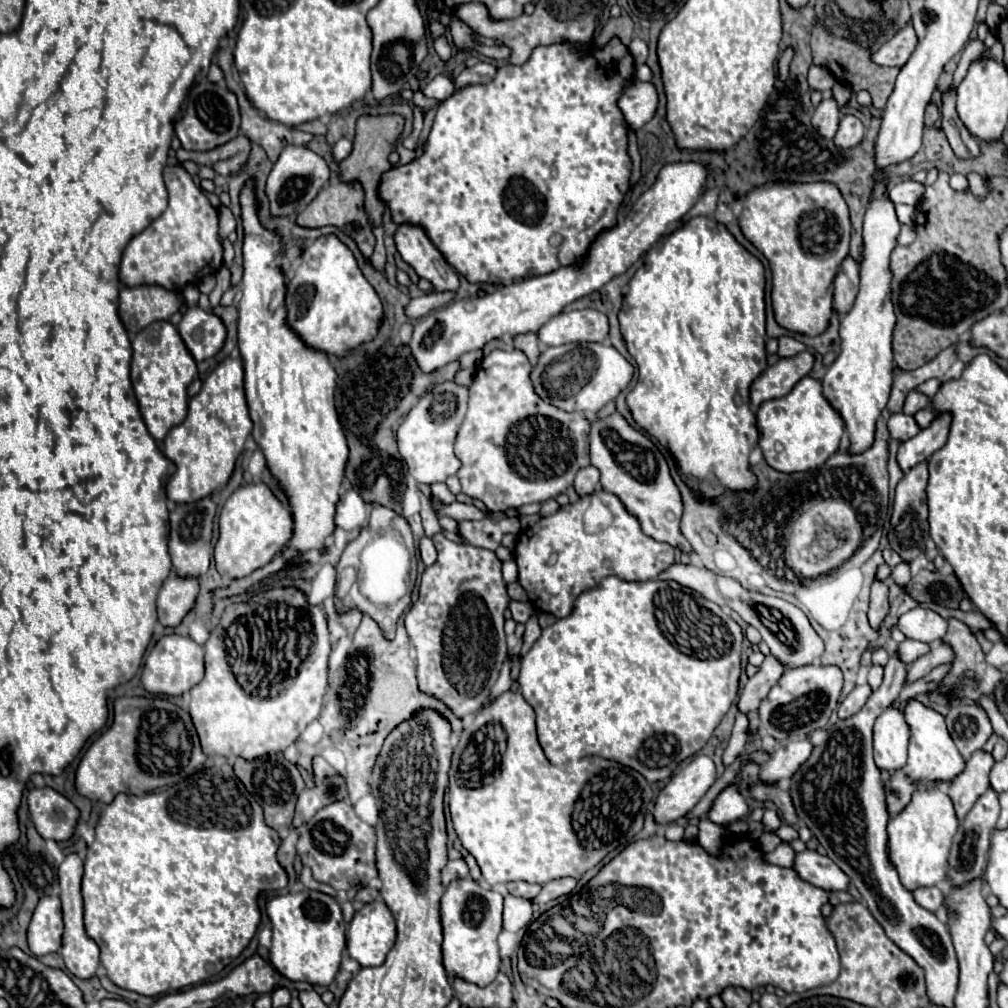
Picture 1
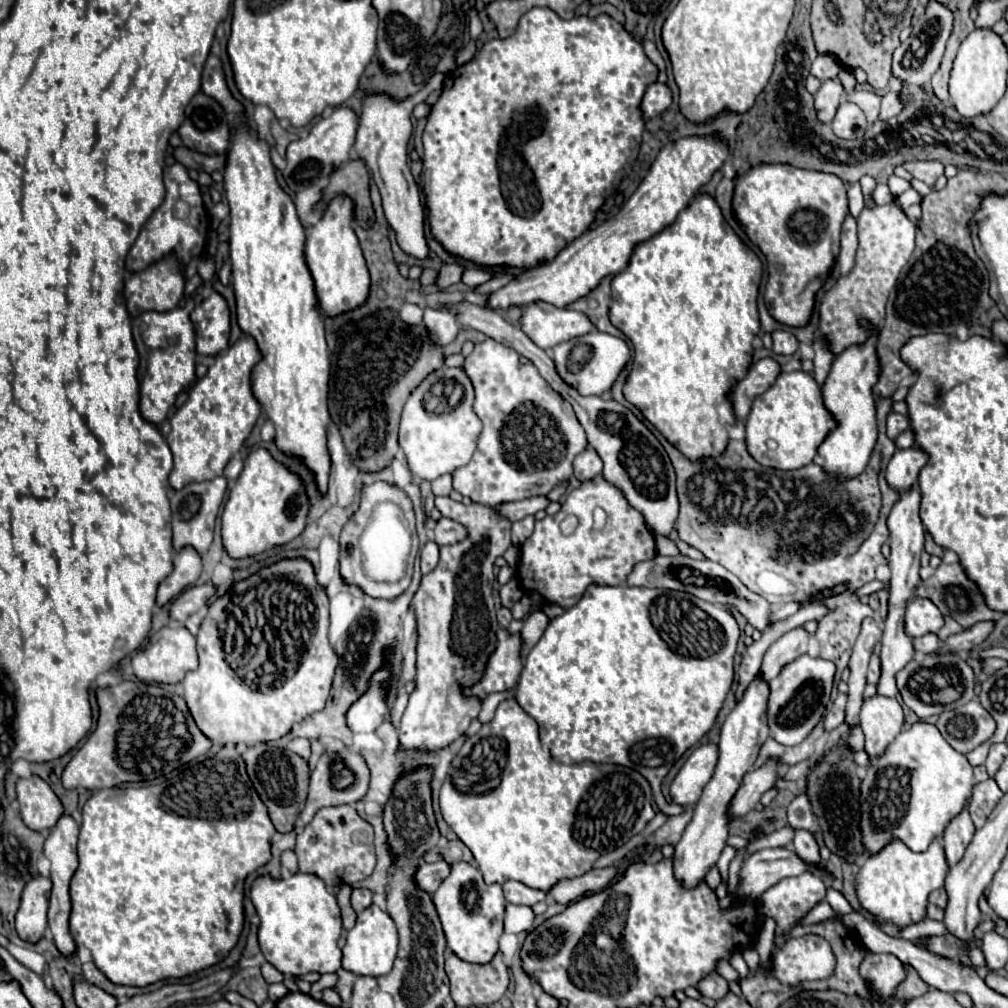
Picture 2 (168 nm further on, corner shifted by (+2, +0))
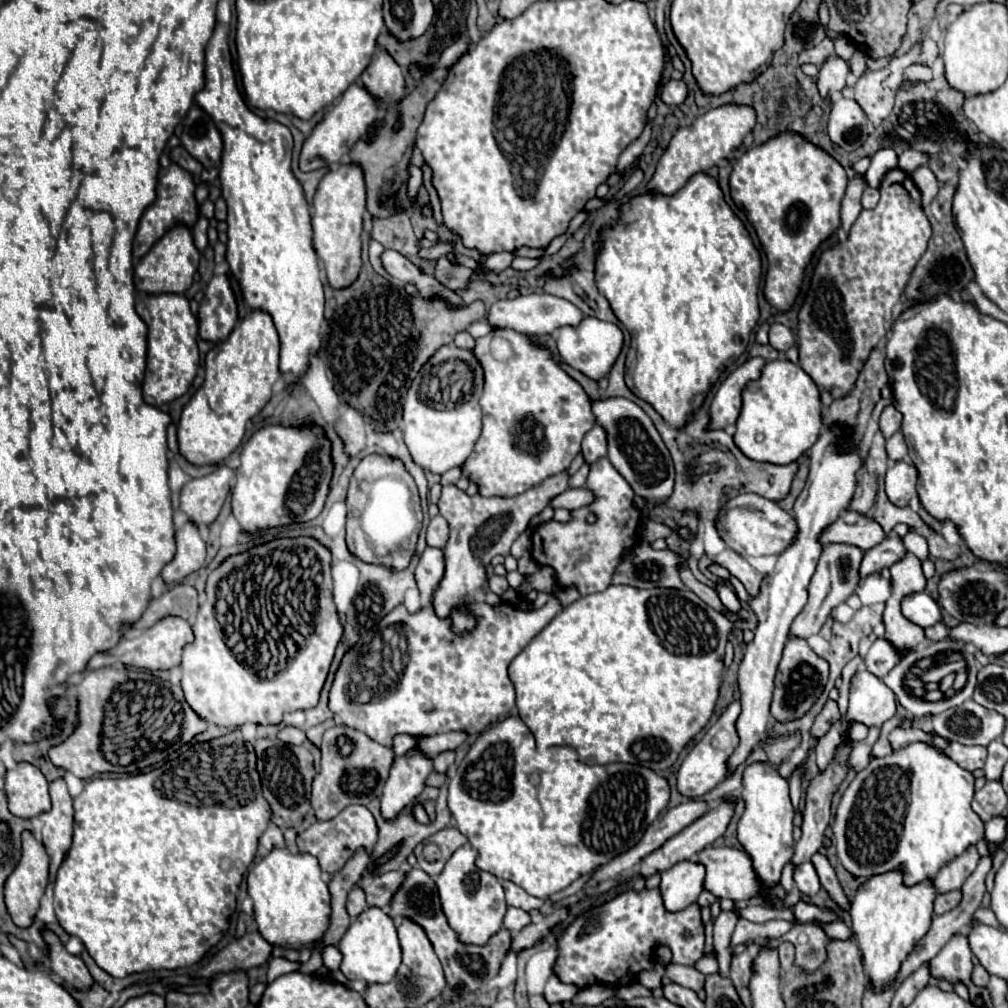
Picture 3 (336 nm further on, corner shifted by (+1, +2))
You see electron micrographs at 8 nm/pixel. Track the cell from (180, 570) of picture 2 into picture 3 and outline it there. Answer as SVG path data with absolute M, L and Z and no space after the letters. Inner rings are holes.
M187 521L175 531L175 545L177 551L161 573L167 583L183 581L205 563L205 541L201 539L201 533L193 521Z

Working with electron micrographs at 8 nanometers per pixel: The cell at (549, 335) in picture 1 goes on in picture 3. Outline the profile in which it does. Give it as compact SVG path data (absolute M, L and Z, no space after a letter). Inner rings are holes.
M535 293L535 295L527 295L527 297L521 295L517 299L495 301L485 317L485 321L491 327L497 327L497 329L509 327L509 329L515 329L515 331L527 333L527 335L549 335L563 325L575 327L575 325L579 325L581 319L583 319L583 313L571 301L555 297L555 295L547 295L547 293ZM545 305L549 307L549 311L545 311Z

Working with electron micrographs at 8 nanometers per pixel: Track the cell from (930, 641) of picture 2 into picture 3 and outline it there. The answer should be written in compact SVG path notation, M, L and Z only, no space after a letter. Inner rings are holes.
M935 623L933 627L927 627L925 629L925 635L927 635L927 639L931 639L931 641L943 641L945 637L947 637L947 627L943 625L943 623Z

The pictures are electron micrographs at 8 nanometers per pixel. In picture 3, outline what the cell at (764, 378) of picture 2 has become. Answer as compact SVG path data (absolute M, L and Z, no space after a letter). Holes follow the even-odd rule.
M753 357L727 375L727 379L719 385L709 405L711 409L709 429L725 429L727 425L733 425L737 421L741 411L741 389L745 387L747 381L753 381L761 375L763 365L765 365L763 357Z

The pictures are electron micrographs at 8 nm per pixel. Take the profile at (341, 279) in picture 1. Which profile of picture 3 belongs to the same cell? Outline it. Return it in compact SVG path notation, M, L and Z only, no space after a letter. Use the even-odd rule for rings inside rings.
M345 163L339 165L335 171L325 173L325 177L319 181L319 187L313 197L313 245L317 255L325 261L325 271L331 287L347 287L355 281L359 269L361 269L361 231L363 231L363 211L365 211L365 181L363 171L359 163Z

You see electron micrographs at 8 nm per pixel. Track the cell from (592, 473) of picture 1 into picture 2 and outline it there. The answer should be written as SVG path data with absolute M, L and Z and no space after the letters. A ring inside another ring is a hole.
M586 447L576 459L574 459L574 477L584 483L590 481L592 477L602 473L602 461L598 457L598 453L590 447Z

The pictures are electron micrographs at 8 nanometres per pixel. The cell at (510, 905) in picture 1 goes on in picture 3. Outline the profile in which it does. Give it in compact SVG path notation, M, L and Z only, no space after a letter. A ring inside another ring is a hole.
M509 907L507 913L505 913L505 919L503 919L503 927L509 929L511 933L517 933L521 931L525 925L531 923L531 917L527 911L523 909L517 909L517 907Z

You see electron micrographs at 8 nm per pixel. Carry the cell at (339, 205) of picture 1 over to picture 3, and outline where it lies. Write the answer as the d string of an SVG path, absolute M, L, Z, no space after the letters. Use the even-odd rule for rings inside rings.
M447 69L433 71L421 85L417 85L411 93L407 93L397 103L389 103L385 109L381 109L379 117L369 125L367 133L355 143L351 151L351 161L361 163L365 171L365 185L367 185L367 211L373 217L391 217L399 211L405 211L407 205L415 205L417 199L411 199L407 193L407 181L409 181L409 165L413 155L413 139L415 131L421 123L423 111L427 103L435 97L441 83L445 81Z

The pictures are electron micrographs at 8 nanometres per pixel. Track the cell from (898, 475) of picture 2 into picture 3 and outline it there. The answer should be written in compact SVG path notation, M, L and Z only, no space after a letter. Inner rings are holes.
M907 461L893 463L887 469L887 477L885 477L885 491L889 501L897 507L909 505L909 501L917 495L915 483L917 483L917 471L911 463Z

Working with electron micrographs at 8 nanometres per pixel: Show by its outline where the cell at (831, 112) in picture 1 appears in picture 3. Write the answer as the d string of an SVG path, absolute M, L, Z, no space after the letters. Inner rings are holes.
M835 55L825 59L819 67L819 79L817 79L819 93L823 97L831 97L835 91L841 91L845 87L845 79L849 71L851 71L849 63L843 57Z

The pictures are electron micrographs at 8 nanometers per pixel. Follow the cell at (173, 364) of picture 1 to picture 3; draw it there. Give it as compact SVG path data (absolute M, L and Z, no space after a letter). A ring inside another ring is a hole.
M141 293L137 301L137 313L147 323L147 369L143 379L143 399L149 405L163 405L187 393L191 381L197 375L199 351L197 351L197 319L191 313L189 301L175 293Z

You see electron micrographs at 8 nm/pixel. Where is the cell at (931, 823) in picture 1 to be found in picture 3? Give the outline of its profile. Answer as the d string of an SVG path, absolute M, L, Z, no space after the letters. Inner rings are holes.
M899 871L875 875L859 885L851 905L851 929L859 943L867 985L875 993L881 993L893 985L901 963L929 931L933 919L933 899L935 887L931 881L905 887L903 875Z

